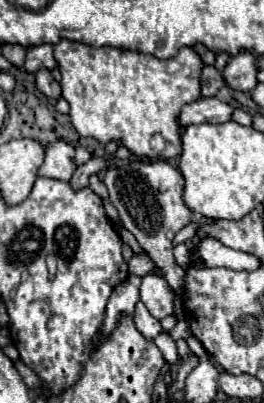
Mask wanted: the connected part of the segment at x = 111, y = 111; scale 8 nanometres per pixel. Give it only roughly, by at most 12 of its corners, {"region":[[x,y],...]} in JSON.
{"region":[[62,38],[54,58],[80,136],[182,152],[178,112],[204,66]]}

